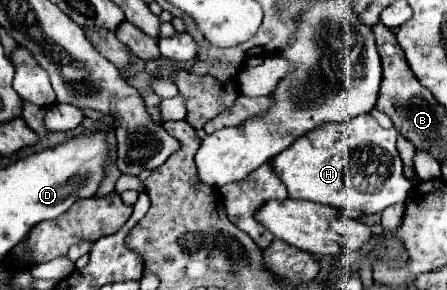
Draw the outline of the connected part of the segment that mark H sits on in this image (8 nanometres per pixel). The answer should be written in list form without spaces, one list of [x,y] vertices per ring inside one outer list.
[[[359,115],[347,123],[329,123],[317,131],[309,131],[293,147],[273,157],[271,165],[291,199],[307,199],[373,215],[395,203],[403,203],[409,195],[409,181],[403,177],[403,161],[395,139],[395,127],[383,129],[371,115]]]

